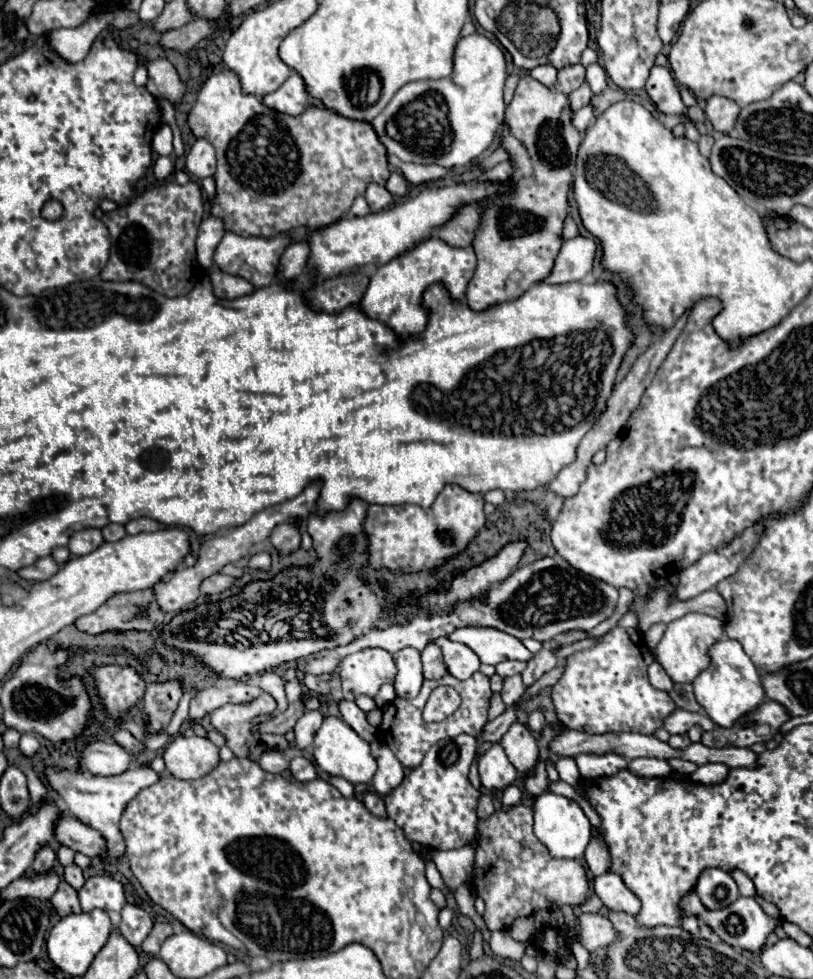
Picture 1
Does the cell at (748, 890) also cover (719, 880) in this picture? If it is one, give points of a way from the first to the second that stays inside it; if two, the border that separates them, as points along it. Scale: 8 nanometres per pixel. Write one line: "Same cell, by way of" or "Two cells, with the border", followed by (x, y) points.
Two cells, with the border (731, 873), (734, 882), (736, 882), (737, 887), (739, 888), (739, 895)

